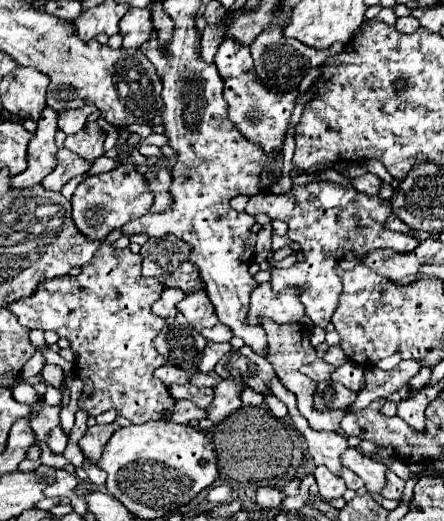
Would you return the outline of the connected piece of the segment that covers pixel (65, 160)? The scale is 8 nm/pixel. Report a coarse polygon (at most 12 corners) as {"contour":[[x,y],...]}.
{"contour":[[60,149],[56,169],[42,187],[60,191],[72,177],[84,175],[90,163]]}

